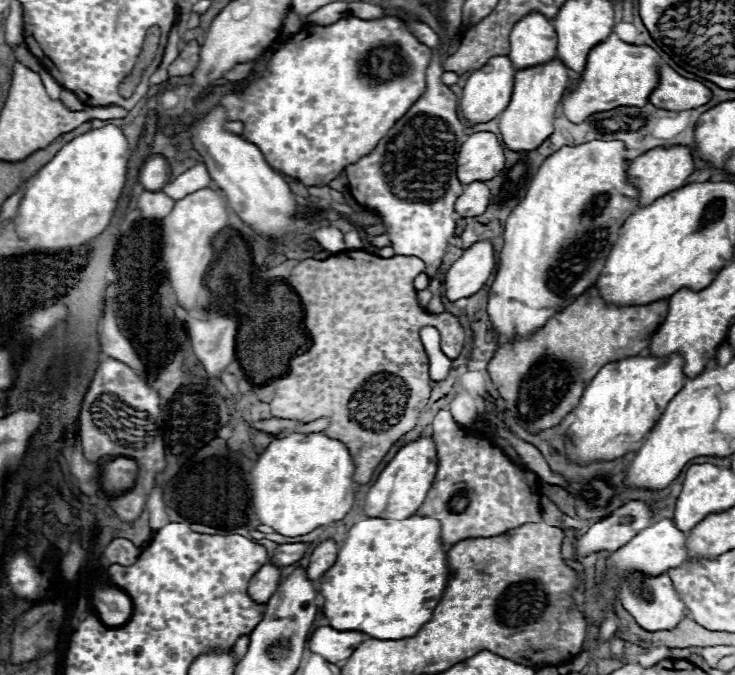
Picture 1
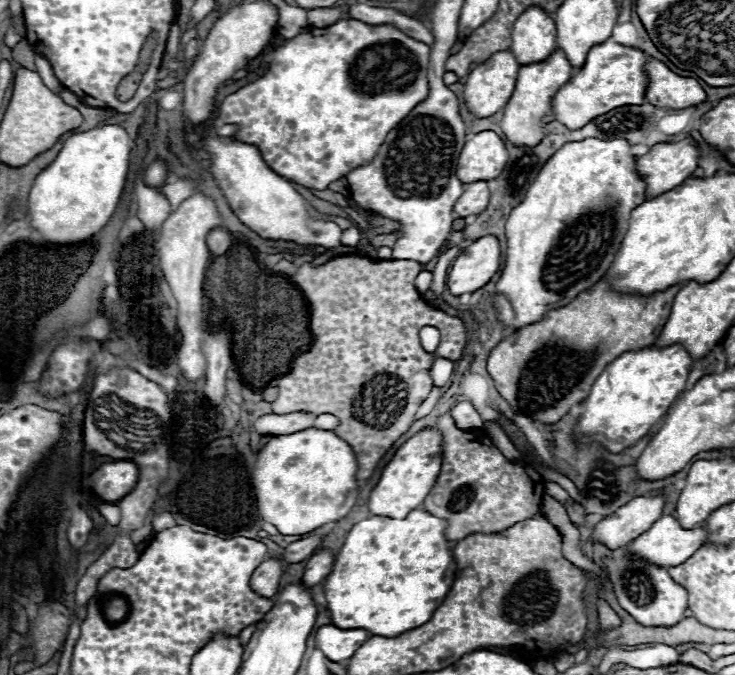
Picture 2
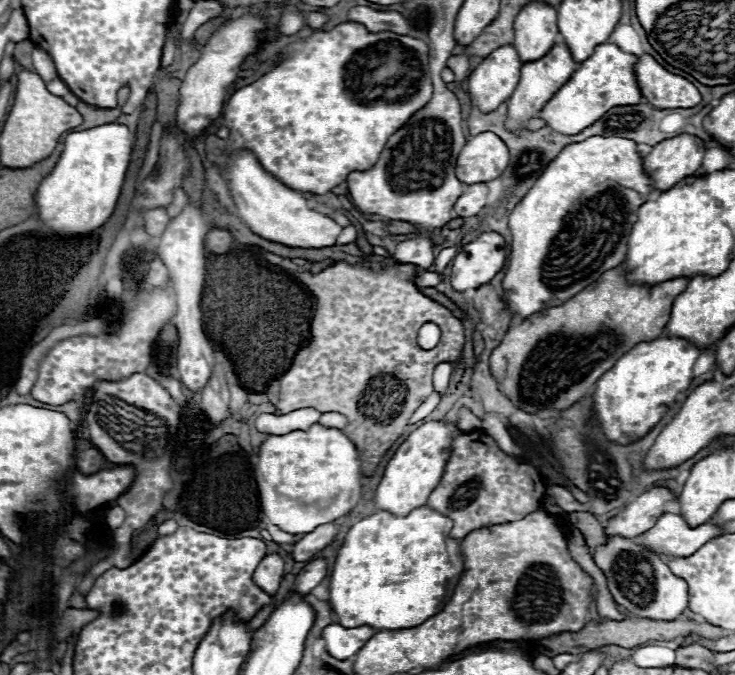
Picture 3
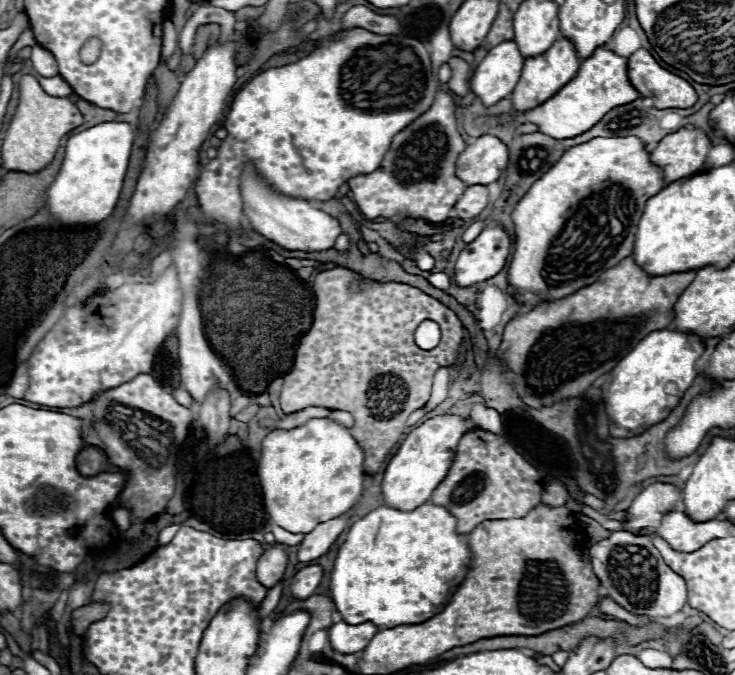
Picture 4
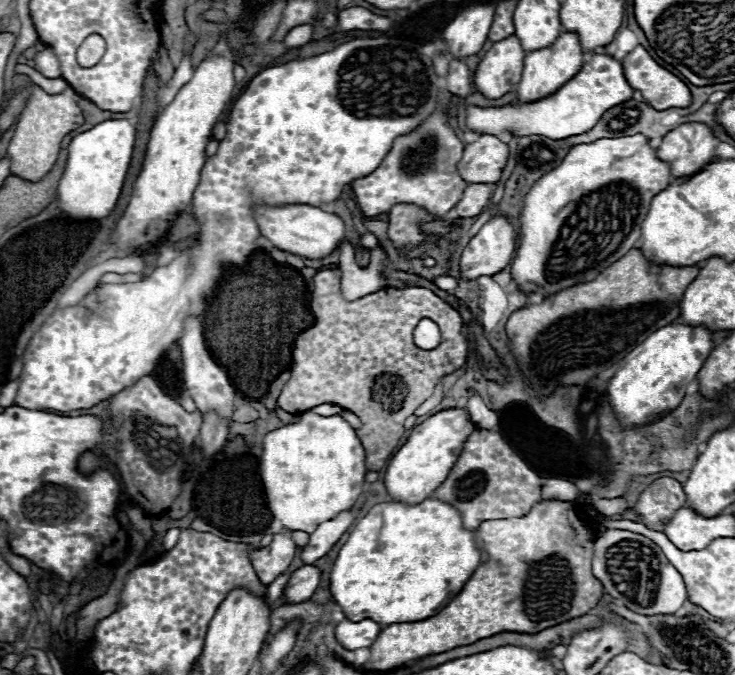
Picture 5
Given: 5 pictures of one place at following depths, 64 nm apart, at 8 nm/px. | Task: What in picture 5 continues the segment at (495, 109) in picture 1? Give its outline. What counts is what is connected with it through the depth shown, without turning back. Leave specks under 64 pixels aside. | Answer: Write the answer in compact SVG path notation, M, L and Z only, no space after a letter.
M516 36L492 44L492 48L486 52L476 68L476 90L488 100L498 100L504 94L512 92L514 86L520 82L524 70L524 56L526 52L522 50Z

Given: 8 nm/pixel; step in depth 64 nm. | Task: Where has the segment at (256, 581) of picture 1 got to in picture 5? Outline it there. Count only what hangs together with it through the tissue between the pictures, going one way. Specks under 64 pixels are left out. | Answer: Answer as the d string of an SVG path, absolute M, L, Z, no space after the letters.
M282 528L284 534L274 534L274 540L270 546L260 548L256 552L252 552L252 566L260 578L262 584L270 584L274 582L280 574L286 572L286 568L290 566L294 552L296 552L296 544L292 542L290 530Z

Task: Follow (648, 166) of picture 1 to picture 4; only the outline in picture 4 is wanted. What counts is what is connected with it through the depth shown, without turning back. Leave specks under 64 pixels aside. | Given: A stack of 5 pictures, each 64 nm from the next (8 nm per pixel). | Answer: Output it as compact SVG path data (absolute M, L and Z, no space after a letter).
M680 128L658 142L650 152L650 162L654 162L654 166L662 166L662 178L666 178L668 186L678 178L700 172L710 148L712 144L702 130Z

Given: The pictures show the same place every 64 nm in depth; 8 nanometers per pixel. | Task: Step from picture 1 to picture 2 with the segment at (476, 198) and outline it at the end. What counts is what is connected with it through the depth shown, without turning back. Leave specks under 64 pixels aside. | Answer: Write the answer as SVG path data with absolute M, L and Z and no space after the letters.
M470 182L470 184L464 184L464 194L454 204L454 212L460 218L472 216L472 214L480 214L480 212L486 210L488 200L490 200L490 192L488 192L486 182Z

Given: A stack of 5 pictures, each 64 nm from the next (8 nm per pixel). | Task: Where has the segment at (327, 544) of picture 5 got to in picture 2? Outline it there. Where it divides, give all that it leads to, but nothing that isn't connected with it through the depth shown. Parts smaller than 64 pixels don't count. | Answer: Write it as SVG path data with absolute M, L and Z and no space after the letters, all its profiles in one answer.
M310 536L310 538L304 538L304 540L292 542L290 546L284 548L282 560L286 560L288 564L302 562L302 560L310 558L320 548L320 542L322 542L322 536Z

